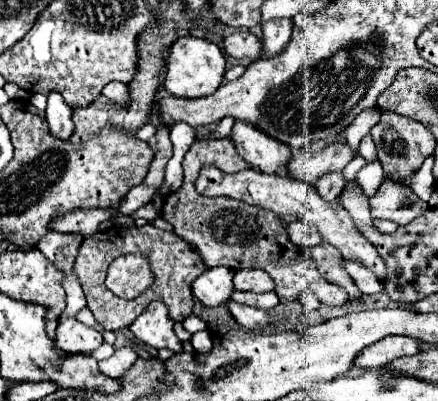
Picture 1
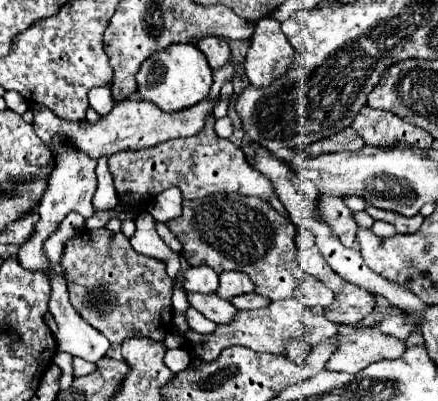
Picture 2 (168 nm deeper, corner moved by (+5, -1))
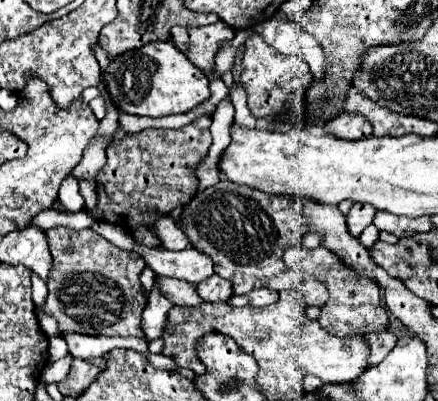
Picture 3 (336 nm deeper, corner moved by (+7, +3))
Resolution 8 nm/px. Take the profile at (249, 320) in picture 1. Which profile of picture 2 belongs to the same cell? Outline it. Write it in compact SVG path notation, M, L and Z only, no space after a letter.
M189 294L189 304L197 308L203 316L213 320L215 324L229 324L235 320L237 310L229 300L219 298L217 294Z

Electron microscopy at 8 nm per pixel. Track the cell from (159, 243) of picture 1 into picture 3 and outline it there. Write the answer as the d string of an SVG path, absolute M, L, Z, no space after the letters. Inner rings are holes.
M51 228L47 230L47 242L53 256L53 266L47 276L47 300L37 312L45 312L53 316L59 324L59 338L65 338L65 334L77 332L77 334L89 334L89 336L139 336L143 338L141 330L141 312L145 308L145 296L139 282L139 276L143 272L143 258L135 252L127 252L111 244L109 240L101 238L93 230L71 230L71 228ZM67 246L73 246L73 252L65 252Z

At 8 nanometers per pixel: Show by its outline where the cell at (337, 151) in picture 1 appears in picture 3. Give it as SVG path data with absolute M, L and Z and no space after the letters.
M343 112L341 116L337 116L337 118L329 120L329 124L325 124L325 132L339 136L339 138L357 140L357 138L369 138L373 134L373 126L361 114Z

